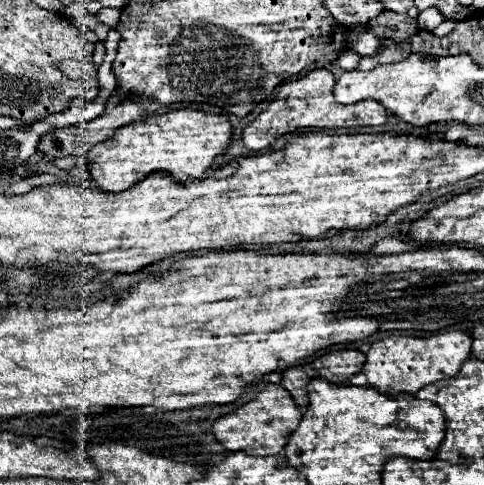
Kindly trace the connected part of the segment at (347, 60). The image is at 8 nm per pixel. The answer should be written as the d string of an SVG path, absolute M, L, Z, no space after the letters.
M346 51L336 61L336 65L340 69L344 69L344 71L354 71L358 67L358 63L360 63L360 55L356 51Z

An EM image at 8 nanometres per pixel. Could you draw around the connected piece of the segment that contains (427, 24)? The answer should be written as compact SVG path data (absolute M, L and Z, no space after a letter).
M436 7L424 9L418 15L418 27L420 29L426 29L426 31L434 31L442 21L444 21L444 17L442 17L442 13Z

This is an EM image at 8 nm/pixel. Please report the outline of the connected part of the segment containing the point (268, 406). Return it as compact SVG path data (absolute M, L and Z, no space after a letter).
M266 385L258 399L244 405L244 413L238 411L220 417L214 423L214 435L226 447L226 451L232 453L244 451L250 455L278 455L286 447L288 437L296 431L298 423L302 421L302 415L302 409L296 407L296 401L282 385Z

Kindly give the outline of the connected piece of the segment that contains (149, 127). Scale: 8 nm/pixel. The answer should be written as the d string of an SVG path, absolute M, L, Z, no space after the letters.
M178 109L144 121L134 121L114 133L110 141L98 143L88 151L88 169L94 183L104 191L120 193L148 177L152 171L166 171L178 181L200 179L214 159L232 143L232 125L226 115L198 109Z

